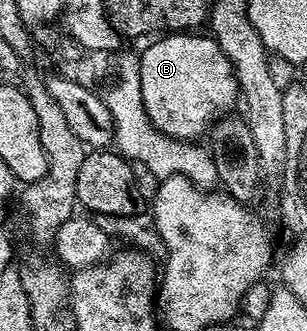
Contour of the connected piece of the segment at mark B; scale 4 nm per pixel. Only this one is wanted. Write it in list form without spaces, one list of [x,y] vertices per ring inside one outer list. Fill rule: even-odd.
[[[192,31],[160,35],[149,40],[144,53],[139,54],[144,110],[155,129],[167,137],[196,139],[238,101],[236,73],[230,59],[226,59],[215,37],[196,36],[200,35]]]

